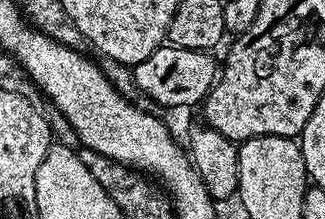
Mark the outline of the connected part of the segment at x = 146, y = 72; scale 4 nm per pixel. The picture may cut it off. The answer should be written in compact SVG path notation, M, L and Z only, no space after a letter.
M165 45L159 47L146 61L135 64L131 68L132 78L136 80L136 87L142 89L153 101L164 107L192 107L203 104L208 90L218 78L218 63L212 60L213 56L207 51L182 49Z

